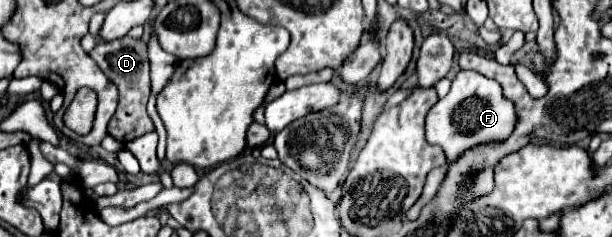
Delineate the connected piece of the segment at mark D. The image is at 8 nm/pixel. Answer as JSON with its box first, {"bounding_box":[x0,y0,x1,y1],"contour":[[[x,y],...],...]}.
{"bounding_box":[89,37,153,143],"contour":[[[121,37],[117,41],[111,43],[97,43],[95,49],[89,53],[91,59],[97,63],[97,67],[119,87],[119,107],[115,111],[115,115],[109,121],[109,135],[113,139],[117,139],[119,143],[129,143],[149,131],[153,131],[153,121],[147,115],[147,99],[149,99],[149,61],[147,61],[147,43],[143,39],[131,39],[131,37]]]}

